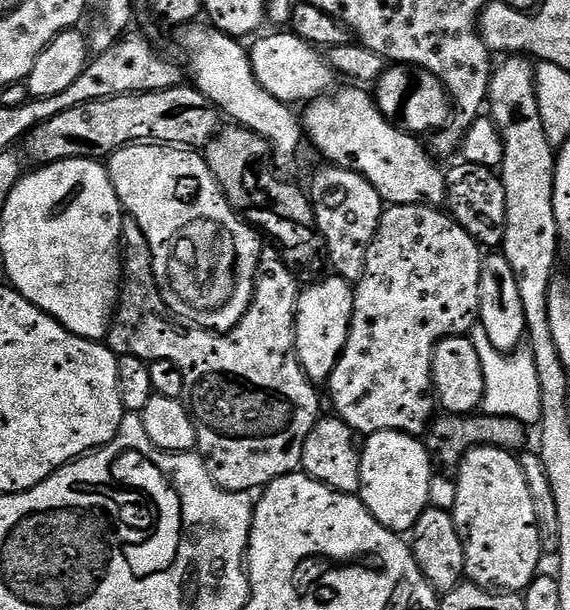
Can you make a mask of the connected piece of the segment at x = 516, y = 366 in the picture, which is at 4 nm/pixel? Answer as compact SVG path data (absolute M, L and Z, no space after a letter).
M481 326L471 332L471 338L479 353L479 362L483 365L485 392L481 402L481 411L495 417L511 417L526 425L537 425L541 421L541 398L539 397L539 376L535 374L535 357L528 349L518 349L508 353L495 349L487 333Z

